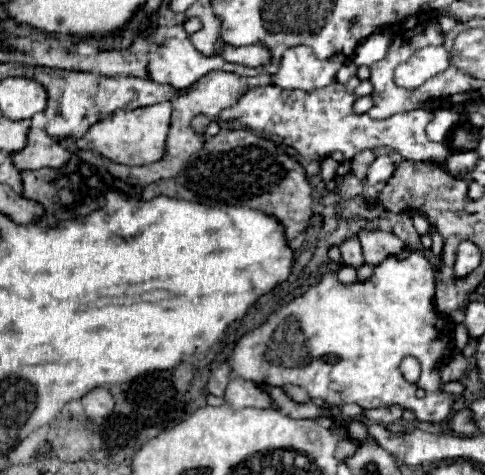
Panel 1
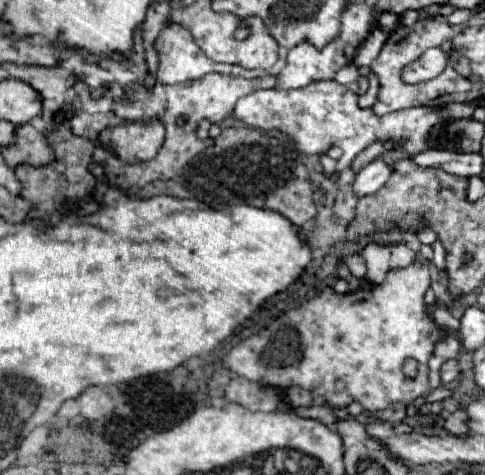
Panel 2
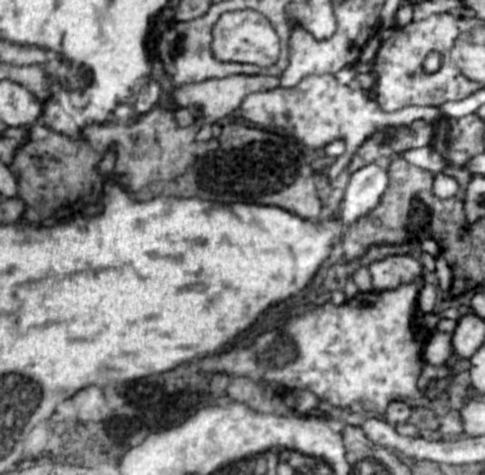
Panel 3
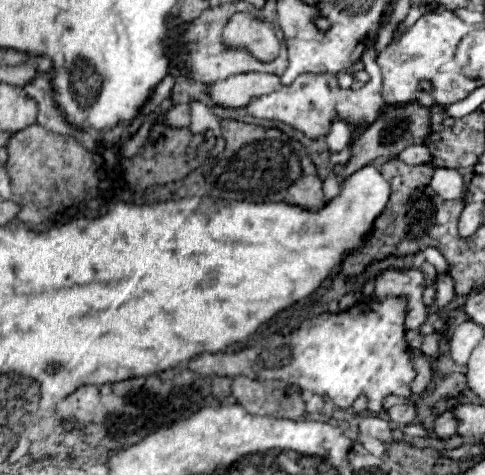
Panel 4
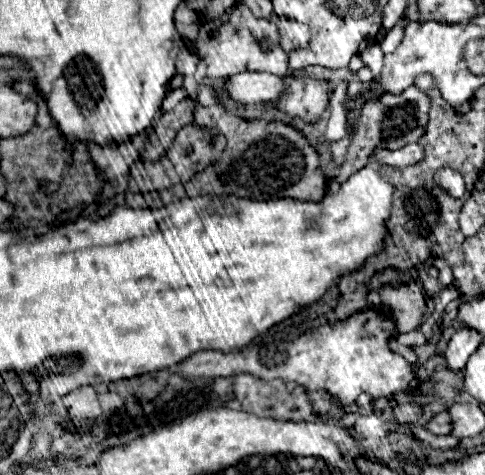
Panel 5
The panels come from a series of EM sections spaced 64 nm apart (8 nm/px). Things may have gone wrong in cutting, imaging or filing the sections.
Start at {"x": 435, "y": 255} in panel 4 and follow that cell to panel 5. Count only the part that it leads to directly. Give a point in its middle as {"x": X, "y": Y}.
{"x": 446, "y": 278}

